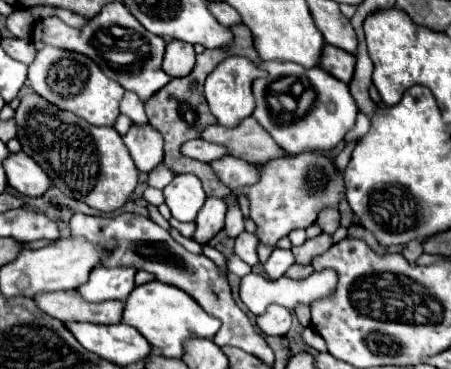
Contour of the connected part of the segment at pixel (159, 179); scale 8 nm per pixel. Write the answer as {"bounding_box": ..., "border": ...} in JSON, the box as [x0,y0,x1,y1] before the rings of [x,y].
{"bounding_box":[146,162,174,188],"border":[[[160,162],[154,170],[152,170],[152,174],[148,174],[148,180],[146,180],[146,184],[150,186],[150,188],[164,188],[164,186],[168,186],[172,180],[174,180],[174,172],[164,164],[164,162]]]}

